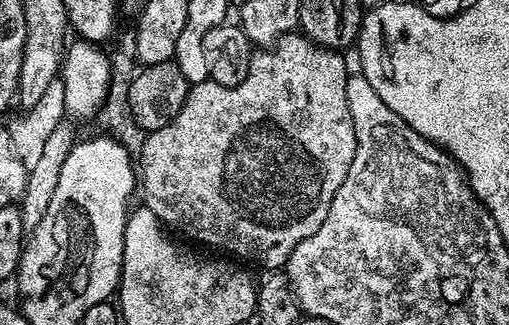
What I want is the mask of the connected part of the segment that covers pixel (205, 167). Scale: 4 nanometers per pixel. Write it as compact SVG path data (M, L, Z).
M296 31L285 34L280 41L275 42L270 47L263 47L258 51L252 52L251 62L249 63L249 75L245 75L245 79L241 79L241 83L237 83L237 87L221 87L221 83L210 79L190 86L187 90L187 98L181 107L181 111L177 111L177 115L172 121L165 123L165 127L150 130L144 136L147 138L143 141L143 150L137 153L137 177L141 182L141 193L143 189L142 204L149 211L153 211L153 215L157 215L157 219L164 227L174 231L176 234L184 233L185 236L192 237L193 240L200 241L203 245L212 245L215 249L224 249L227 253L236 253L237 256L244 257L247 261L256 261L257 264L264 265L264 270L282 270L287 264L289 255L297 247L297 243L301 243L301 239L309 239L309 235L313 235L313 231L317 231L317 227L321 227L321 223L325 223L325 215L329 215L329 207L333 203L333 195L337 195L337 187L341 187L341 183L345 183L345 175L349 175L349 167L353 163L353 155L357 151L357 135L353 131L353 115L349 115L349 99L345 99L345 87L347 86L349 70L347 70L347 61L342 57L343 55L342 52L315 44L315 42L303 36L302 32Z

